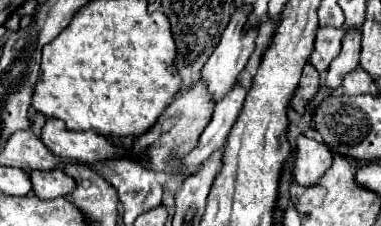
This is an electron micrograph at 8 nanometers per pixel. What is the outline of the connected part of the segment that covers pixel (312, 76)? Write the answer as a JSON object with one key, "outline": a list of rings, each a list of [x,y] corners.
{"outline":[[[307,64],[307,66],[303,68],[303,76],[301,76],[301,82],[299,82],[299,86],[297,86],[297,92],[295,92],[293,100],[291,100],[291,106],[293,106],[293,110],[295,110],[299,116],[303,116],[307,104],[315,98],[317,90],[319,90],[319,80],[321,80],[321,78],[319,78],[319,72],[317,72],[311,64]]]}

